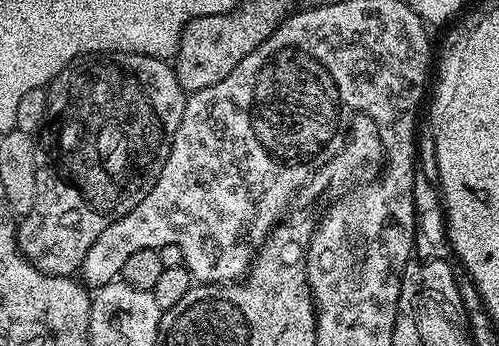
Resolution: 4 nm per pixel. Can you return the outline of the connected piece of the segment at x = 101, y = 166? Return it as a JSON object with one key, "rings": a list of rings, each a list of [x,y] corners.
{"rings":[[[97,52],[91,56],[79,56],[72,60],[54,77],[52,83],[47,85],[48,94],[48,117],[44,120],[44,126],[38,133],[36,140],[36,153],[34,162],[36,163],[36,181],[38,182],[38,194],[34,194],[34,210],[26,214],[19,221],[16,229],[16,241],[20,247],[20,252],[26,257],[34,267],[42,270],[42,274],[47,276],[72,276],[80,269],[86,256],[86,250],[94,244],[98,234],[110,226],[118,218],[130,214],[142,198],[154,186],[158,174],[168,157],[168,148],[172,145],[172,135],[178,130],[182,122],[184,113],[184,102],[186,93],[183,86],[178,82],[175,67],[168,60],[159,60],[153,56],[143,56],[133,52]]]}

